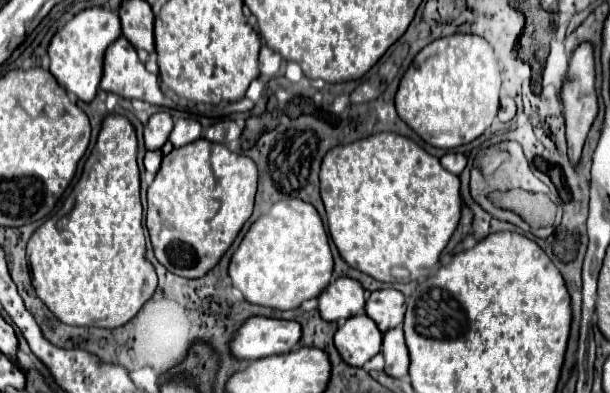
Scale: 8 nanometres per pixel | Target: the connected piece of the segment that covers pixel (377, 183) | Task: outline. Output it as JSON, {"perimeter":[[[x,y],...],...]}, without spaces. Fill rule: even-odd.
{"perimeter":[[[379,132],[347,146],[335,146],[321,164],[321,198],[327,210],[329,234],[343,260],[379,282],[413,282],[427,276],[439,262],[439,254],[451,240],[461,218],[461,182],[447,172],[439,158],[425,152],[411,138],[395,132]]]}

